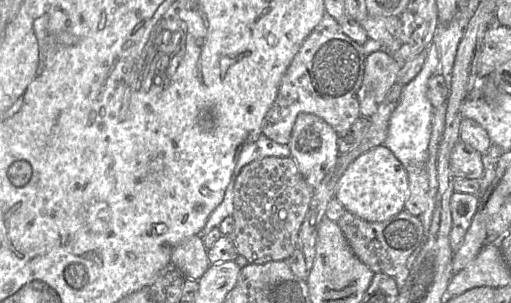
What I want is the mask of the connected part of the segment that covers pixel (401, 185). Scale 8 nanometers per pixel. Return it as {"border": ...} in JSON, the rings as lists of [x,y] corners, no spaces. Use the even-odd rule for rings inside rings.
{"border":[[[385,145],[356,158],[339,179],[335,192],[336,199],[345,210],[368,222],[383,222],[403,211],[408,195],[407,171]]]}

